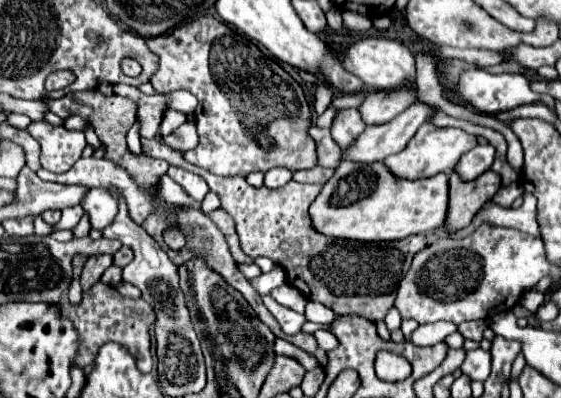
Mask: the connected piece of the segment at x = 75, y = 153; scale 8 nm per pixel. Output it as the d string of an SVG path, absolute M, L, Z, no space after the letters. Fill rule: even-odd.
M31 121L27 133L39 141L41 165L53 173L69 171L87 145L83 131L69 131L47 121Z

